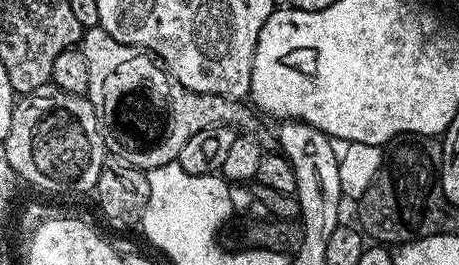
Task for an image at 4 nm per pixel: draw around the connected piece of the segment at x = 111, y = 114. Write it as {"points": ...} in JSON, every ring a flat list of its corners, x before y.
{"points":[[100,25,84,29,81,49,85,64,89,64,86,97,97,100,103,145,106,153,120,162,127,162,144,172,164,166,176,161,187,141,210,126,236,126,248,134,260,133,259,122,251,115,250,105,185,88,173,81,148,51,113,40]]}

